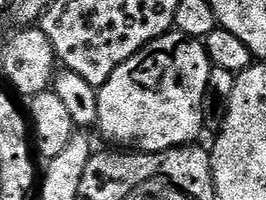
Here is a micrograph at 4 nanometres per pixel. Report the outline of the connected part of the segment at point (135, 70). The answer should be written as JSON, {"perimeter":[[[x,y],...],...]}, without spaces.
{"perimeter":[[[175,30],[158,37],[142,50],[138,50],[138,54],[122,62],[122,66],[118,66],[114,74],[110,74],[108,81],[99,85],[96,123],[98,132],[112,143],[109,145],[137,152],[165,152],[193,143],[197,139],[196,135],[205,131],[204,95],[212,67],[203,40],[183,36]]]}

